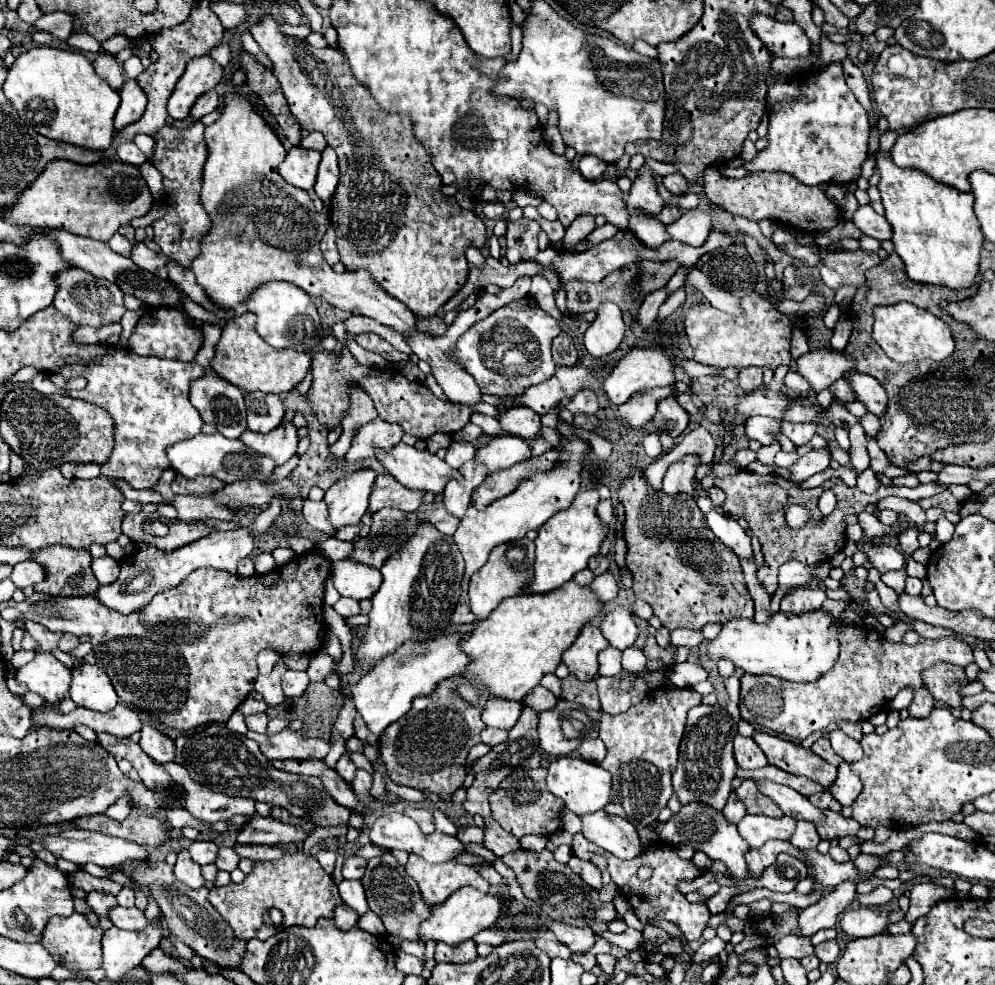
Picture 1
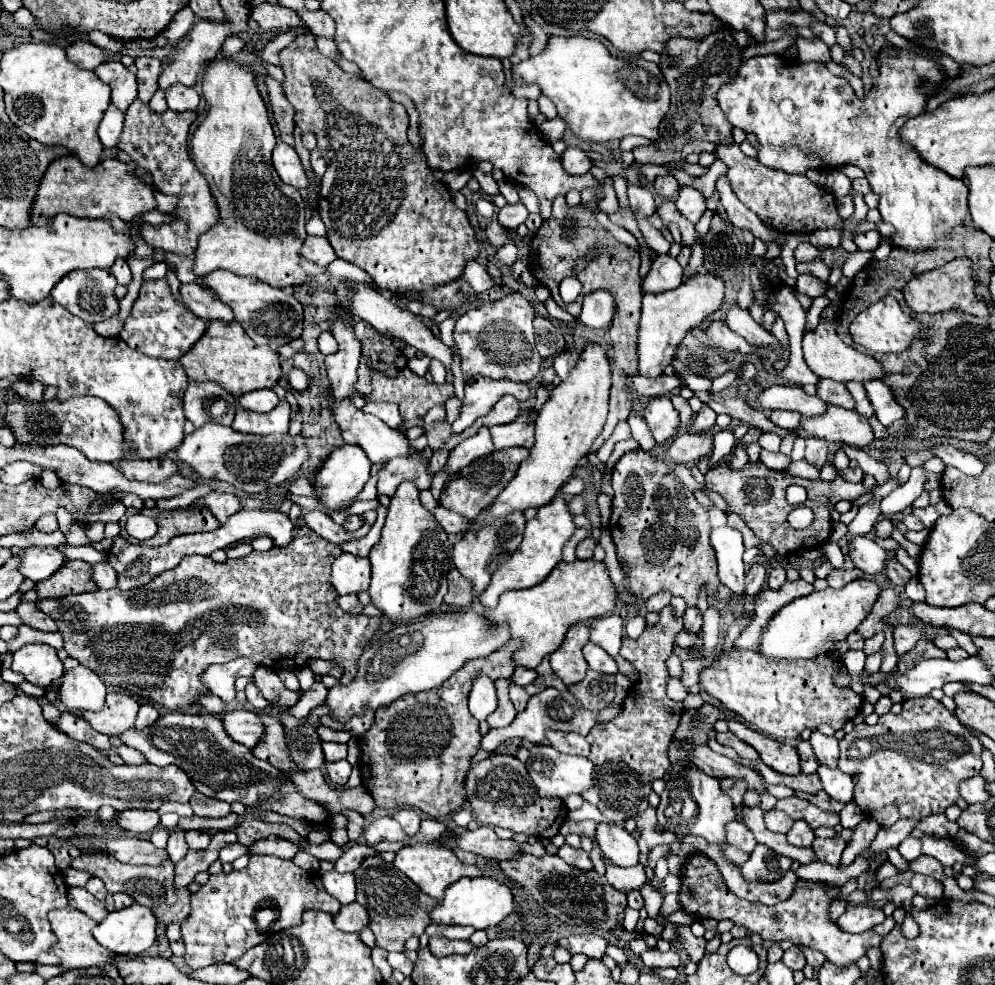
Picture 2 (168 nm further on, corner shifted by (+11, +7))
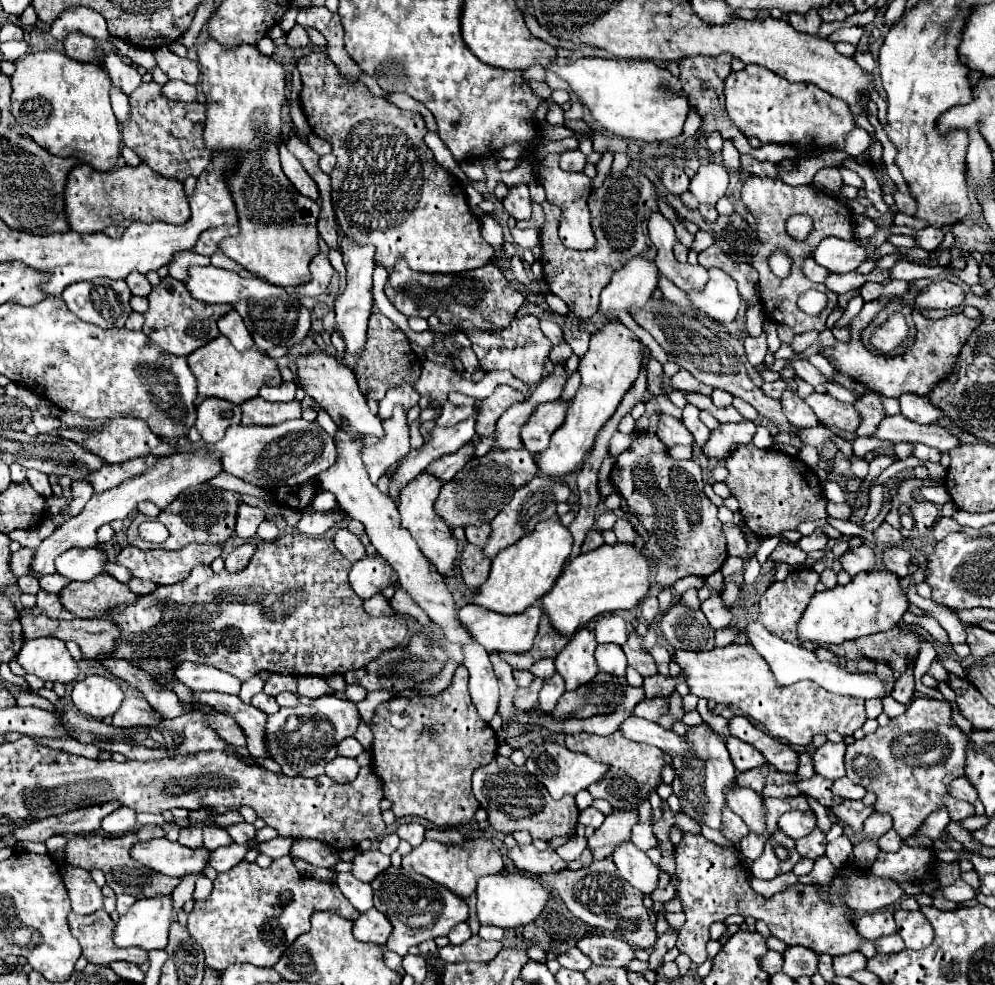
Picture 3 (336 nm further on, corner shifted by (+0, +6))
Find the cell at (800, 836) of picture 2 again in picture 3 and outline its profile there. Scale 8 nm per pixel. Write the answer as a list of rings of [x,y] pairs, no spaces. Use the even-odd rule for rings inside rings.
[[[815,829],[807,837],[801,837],[797,841],[797,853],[801,857],[809,857],[809,859],[817,859],[817,857],[825,855],[825,835],[819,829]]]

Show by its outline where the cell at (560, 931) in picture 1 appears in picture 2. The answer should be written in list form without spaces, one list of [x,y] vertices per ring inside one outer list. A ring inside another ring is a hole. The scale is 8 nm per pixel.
[[[582,934],[582,936],[566,936],[558,940],[558,946],[566,948],[570,954],[586,954],[588,958],[602,958],[608,942],[596,934]]]

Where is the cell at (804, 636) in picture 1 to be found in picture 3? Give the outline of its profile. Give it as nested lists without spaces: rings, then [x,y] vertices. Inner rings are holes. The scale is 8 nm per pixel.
[[[887,569],[857,573],[847,585],[837,585],[813,595],[799,621],[799,639],[809,639],[813,643],[843,643],[863,635],[889,631],[899,623],[907,607],[909,603],[903,593],[901,579],[895,573],[889,573]]]

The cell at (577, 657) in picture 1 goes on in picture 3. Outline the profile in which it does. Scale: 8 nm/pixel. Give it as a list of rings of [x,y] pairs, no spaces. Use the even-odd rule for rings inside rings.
[[[581,627],[577,633],[573,633],[567,647],[555,657],[557,673],[563,677],[567,691],[589,683],[597,675],[599,667],[593,657],[595,647],[597,641],[593,629]]]

